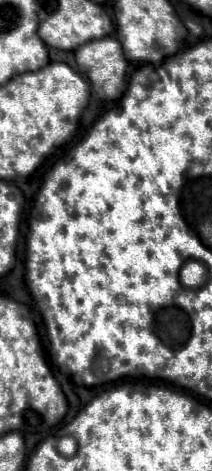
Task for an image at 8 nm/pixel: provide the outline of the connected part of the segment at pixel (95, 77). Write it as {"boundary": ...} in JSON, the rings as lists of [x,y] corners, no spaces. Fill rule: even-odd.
{"boundary":[[[114,37],[94,39],[76,49],[76,65],[92,83],[98,97],[116,101],[126,91],[128,61]]]}

